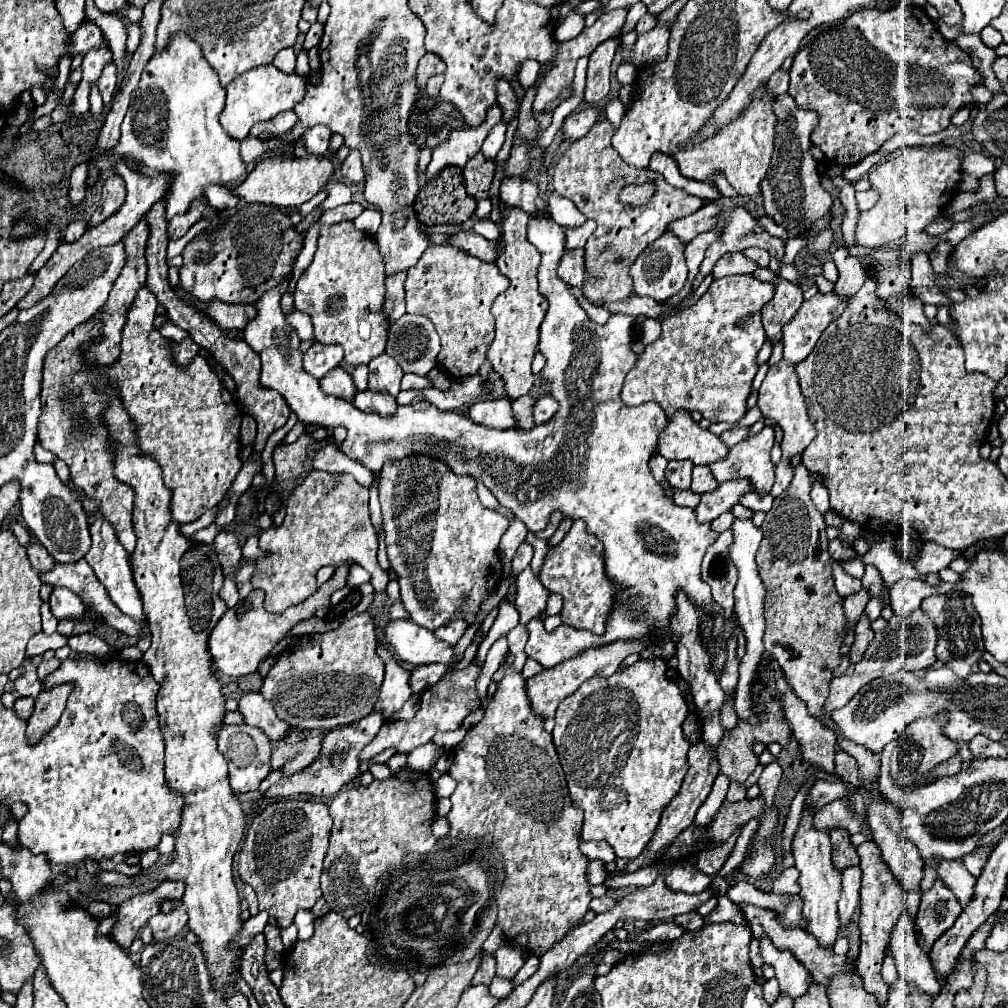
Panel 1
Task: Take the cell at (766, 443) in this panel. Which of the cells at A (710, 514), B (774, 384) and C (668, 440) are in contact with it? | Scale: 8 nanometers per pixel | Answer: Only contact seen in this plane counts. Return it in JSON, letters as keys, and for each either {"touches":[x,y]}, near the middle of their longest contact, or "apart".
{"A":{"touches":[741,477]},"B":{"touches":[773,479]},"C":{"touches":[720,460]}}

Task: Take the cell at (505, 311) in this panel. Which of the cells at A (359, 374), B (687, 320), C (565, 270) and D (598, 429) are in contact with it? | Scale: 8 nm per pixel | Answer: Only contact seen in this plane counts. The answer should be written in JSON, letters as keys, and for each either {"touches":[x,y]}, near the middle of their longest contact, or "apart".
{"A":"apart","B":"apart","C":"apart","D":{"touches":[537,280]}}

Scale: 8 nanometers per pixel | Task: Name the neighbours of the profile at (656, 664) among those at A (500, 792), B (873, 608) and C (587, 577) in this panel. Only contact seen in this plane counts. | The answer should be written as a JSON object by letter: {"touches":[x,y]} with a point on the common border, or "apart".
{"A":{"touches":[567,785]},"B":"apart","C":"apart"}

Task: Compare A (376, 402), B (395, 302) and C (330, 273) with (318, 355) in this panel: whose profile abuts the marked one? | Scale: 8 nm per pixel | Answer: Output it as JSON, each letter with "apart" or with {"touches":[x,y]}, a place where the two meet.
{"A":"apart","B":"apart","C":{"touches":[333,344]}}

